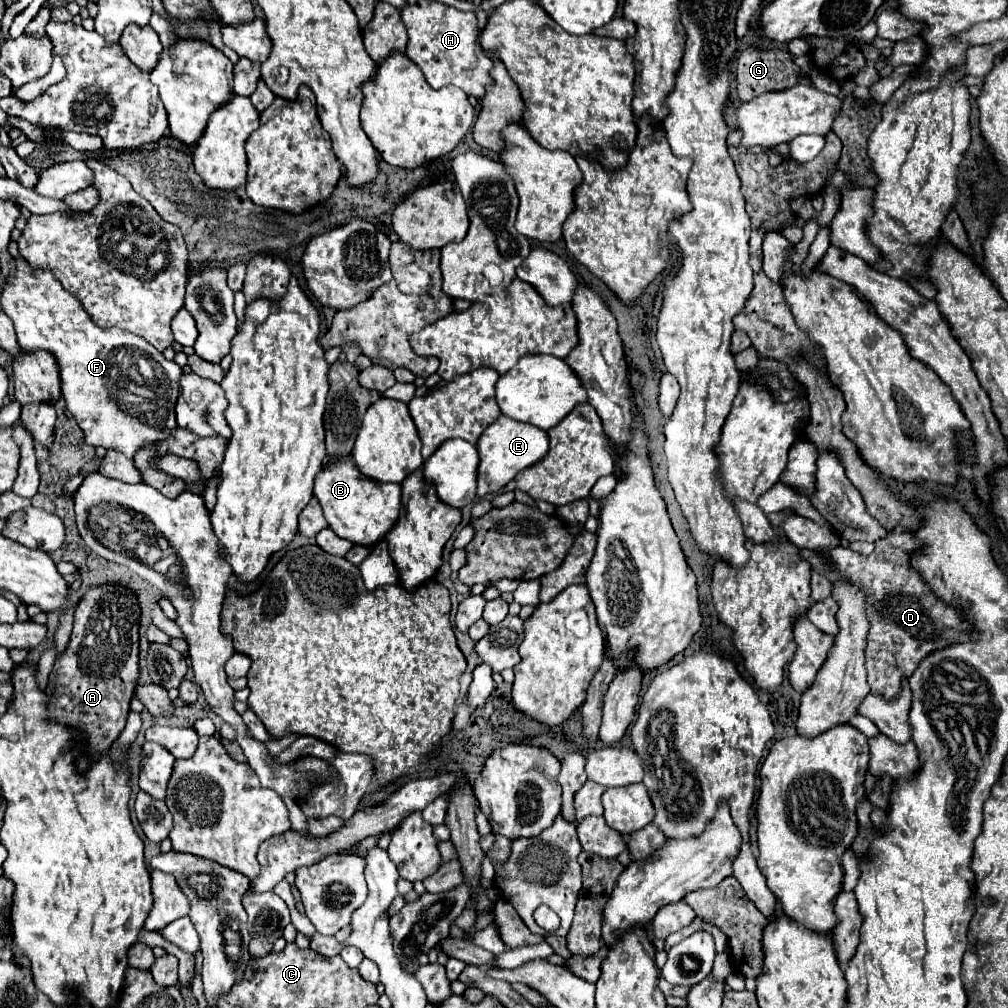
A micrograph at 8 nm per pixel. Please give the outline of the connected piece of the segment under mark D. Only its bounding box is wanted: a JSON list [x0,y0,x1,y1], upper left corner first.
[800,527,970,699]

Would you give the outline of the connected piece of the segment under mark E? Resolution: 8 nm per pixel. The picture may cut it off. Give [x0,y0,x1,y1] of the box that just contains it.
[478,415,550,497]

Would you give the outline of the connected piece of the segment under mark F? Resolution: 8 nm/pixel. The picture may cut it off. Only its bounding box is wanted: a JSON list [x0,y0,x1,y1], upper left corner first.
[2,259,182,459]

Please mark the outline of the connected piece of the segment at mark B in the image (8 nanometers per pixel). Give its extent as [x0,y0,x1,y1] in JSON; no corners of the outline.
[314,455,400,545]

